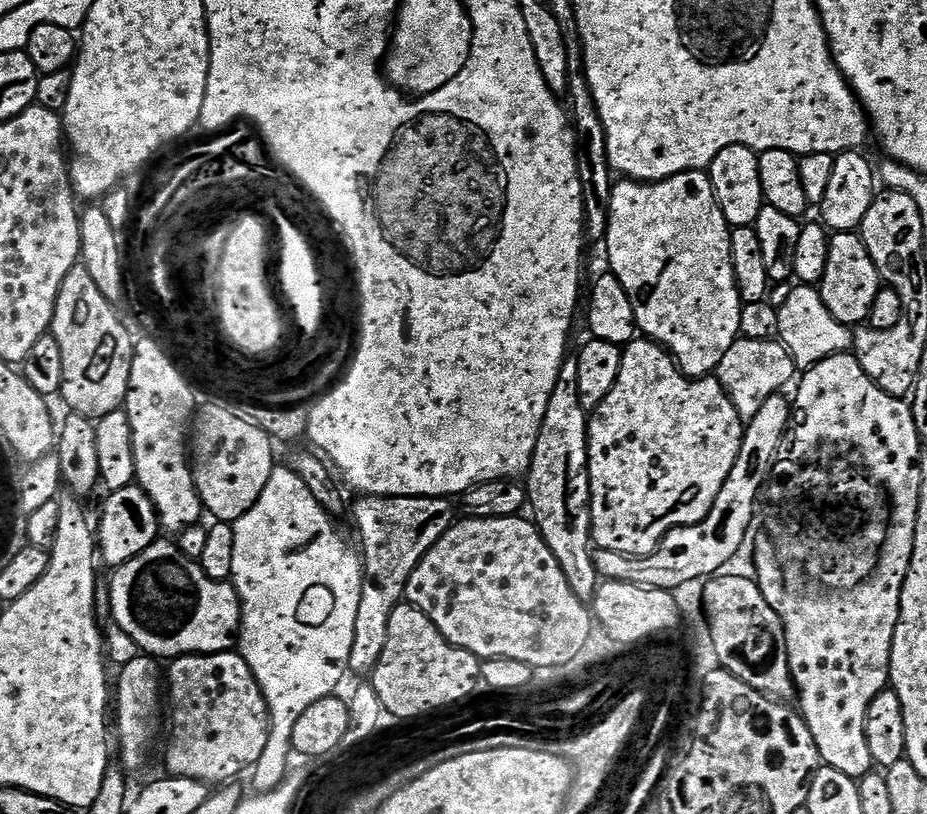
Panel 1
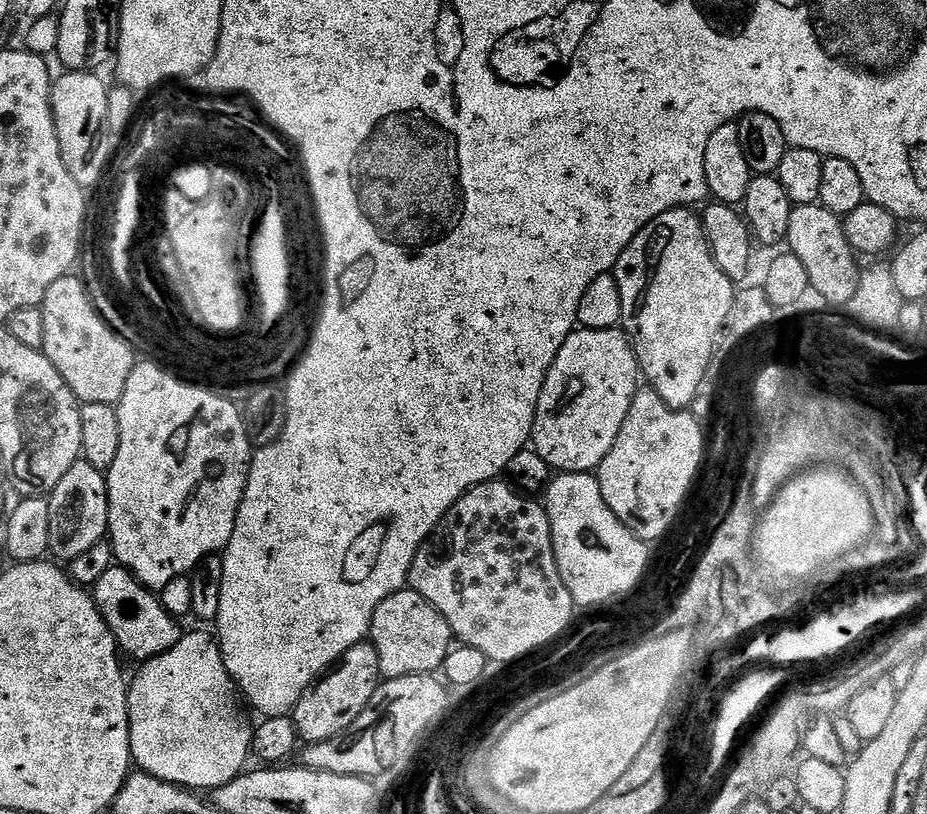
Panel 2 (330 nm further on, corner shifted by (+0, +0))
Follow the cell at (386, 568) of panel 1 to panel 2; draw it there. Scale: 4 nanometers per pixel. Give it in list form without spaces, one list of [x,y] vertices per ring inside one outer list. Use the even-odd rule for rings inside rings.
[[[371,642],[355,644],[342,654],[334,667],[325,672],[298,702],[291,718],[296,724],[297,737],[305,745],[326,742],[354,726],[358,714],[370,706],[370,698],[380,689],[382,677],[378,650]]]

